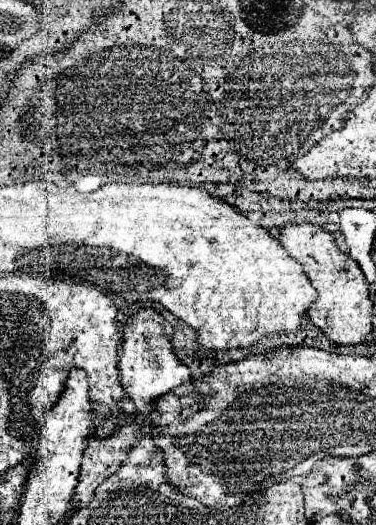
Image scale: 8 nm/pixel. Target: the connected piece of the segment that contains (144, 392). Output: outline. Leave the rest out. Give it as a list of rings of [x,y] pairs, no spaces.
[[[141,307],[131,315],[123,325],[123,347],[119,357],[119,371],[121,381],[125,387],[125,393],[135,403],[135,415],[137,419],[145,419],[151,411],[151,403],[155,397],[193,381],[189,377],[187,367],[177,359],[173,345],[171,345],[173,327],[165,321],[163,315],[159,315],[153,307]]]

